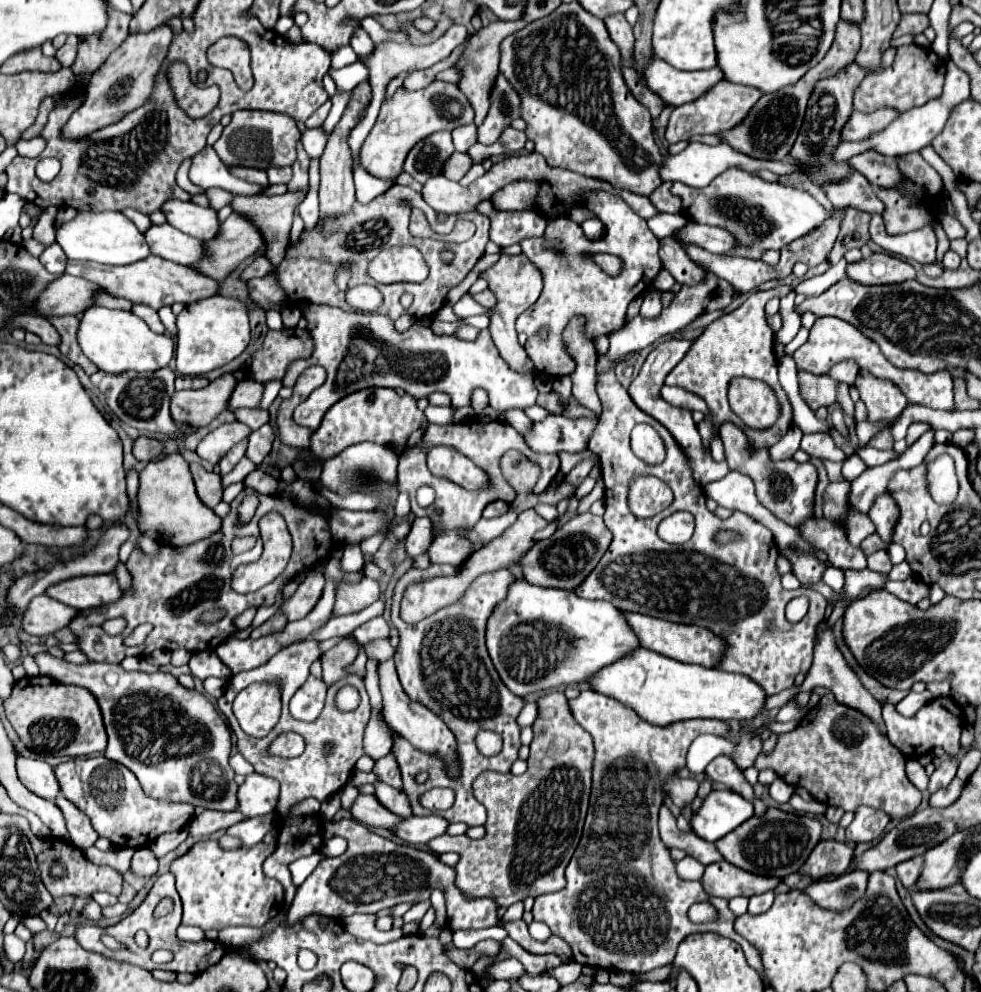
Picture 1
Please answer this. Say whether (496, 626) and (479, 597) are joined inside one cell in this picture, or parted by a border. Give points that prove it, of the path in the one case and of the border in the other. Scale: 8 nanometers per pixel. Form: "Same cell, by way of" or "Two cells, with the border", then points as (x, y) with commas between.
Two cells, with the border (507, 590), (506, 599), (495, 605), (494, 611), (491, 613), (490, 618), (487, 619), (485, 639), (489, 653)

